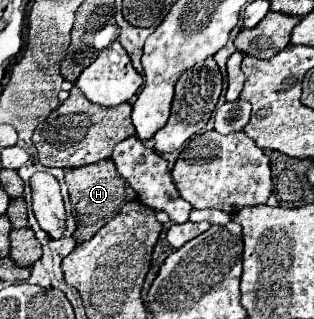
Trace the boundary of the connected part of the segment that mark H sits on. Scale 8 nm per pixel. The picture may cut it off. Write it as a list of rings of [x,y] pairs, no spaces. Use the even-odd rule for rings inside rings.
[[[103,159],[99,163],[67,171],[65,173],[65,183],[69,187],[73,217],[77,221],[77,229],[73,233],[73,239],[77,243],[91,239],[103,225],[107,225],[113,219],[115,213],[119,213],[123,203],[135,199],[135,191],[129,185],[125,189],[125,181],[115,171],[115,165],[113,165],[111,159]]]

